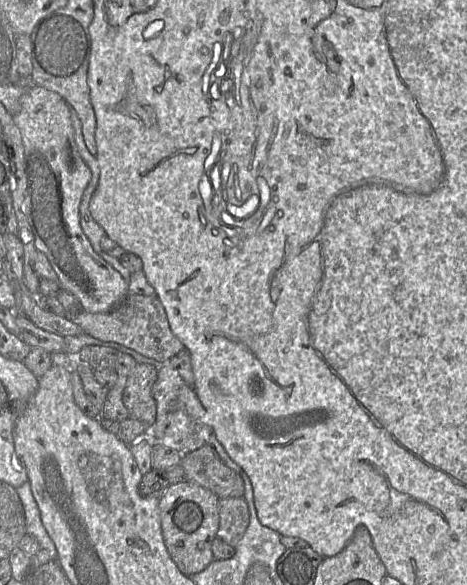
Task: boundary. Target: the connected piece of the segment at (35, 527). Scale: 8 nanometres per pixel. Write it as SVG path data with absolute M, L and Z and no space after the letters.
M29 481L16 488L16 491L24 508L27 533L37 540L40 549L49 553L51 560L57 561L55 544L42 524L40 510L32 494Z

